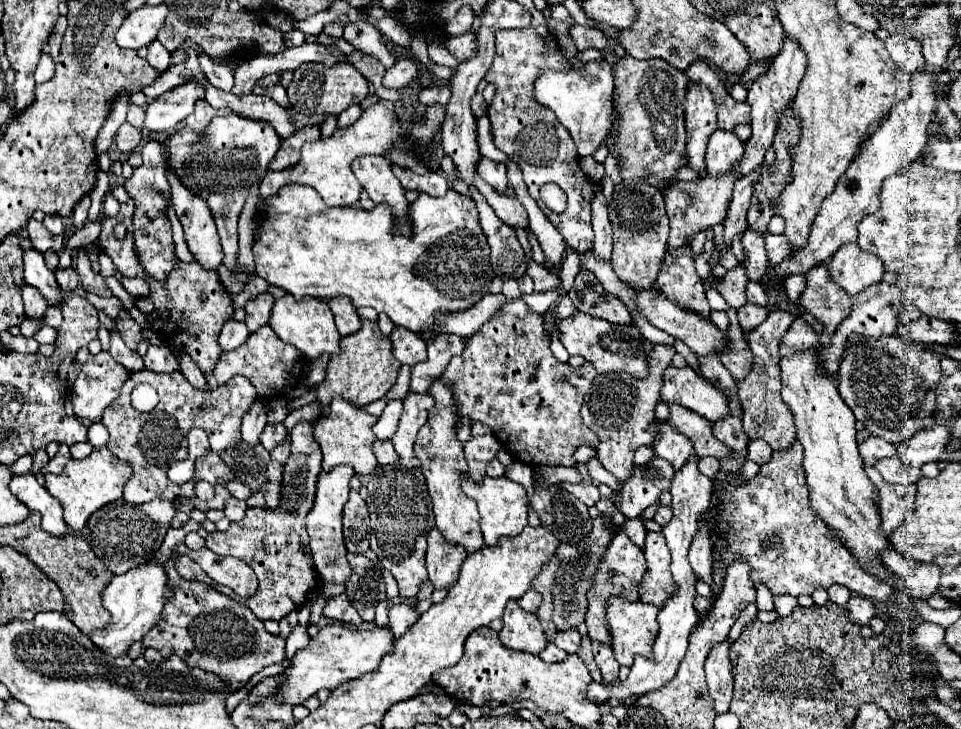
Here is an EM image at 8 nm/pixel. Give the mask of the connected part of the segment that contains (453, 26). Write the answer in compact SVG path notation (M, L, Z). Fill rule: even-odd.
M462 6L462 8L458 10L458 14L454 16L454 20L446 26L446 34L448 34L448 36L458 36L458 34L470 30L474 18L476 18L476 16L474 16L474 10L472 10L470 6Z

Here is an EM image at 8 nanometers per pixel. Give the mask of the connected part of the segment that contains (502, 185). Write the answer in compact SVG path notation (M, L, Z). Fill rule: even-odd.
M480 158L478 162L478 174L496 190L506 192L508 178L506 178L506 164L504 162L494 162L490 158Z

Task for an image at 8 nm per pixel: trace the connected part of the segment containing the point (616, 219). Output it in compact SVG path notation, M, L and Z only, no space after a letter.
M644 180L620 182L618 186L614 186L614 194L608 204L608 216L614 228L614 250L610 262L616 276L634 288L652 286L668 242L668 216L664 194Z

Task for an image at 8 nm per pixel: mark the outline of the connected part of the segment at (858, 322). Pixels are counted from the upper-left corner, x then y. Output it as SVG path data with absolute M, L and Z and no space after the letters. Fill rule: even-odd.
M880 282L880 284L874 284L874 286L868 286L866 290L858 292L852 296L852 302L854 302L854 310L852 314L838 326L836 330L836 336L832 338L832 346L830 348L824 348L822 350L822 368L834 376L838 372L838 362L842 358L842 350L846 346L846 342L852 342L860 336L866 336L866 338L876 338L876 336L886 336L886 334L896 334L898 330L898 314L902 310L902 290L896 286L896 284L886 284L886 282Z

